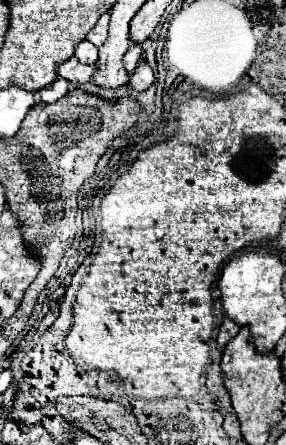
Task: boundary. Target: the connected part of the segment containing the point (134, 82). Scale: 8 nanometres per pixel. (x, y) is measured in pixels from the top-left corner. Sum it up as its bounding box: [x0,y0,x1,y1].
[130,61,154,91]

